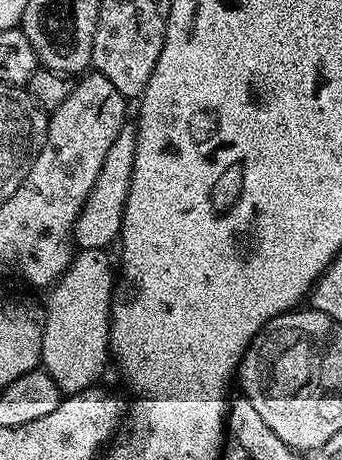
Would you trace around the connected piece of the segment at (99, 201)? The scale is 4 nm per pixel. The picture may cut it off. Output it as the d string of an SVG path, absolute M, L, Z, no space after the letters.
M126 123L119 131L115 143L111 143L111 151L107 151L107 159L103 159L99 179L95 179L95 187L91 187L85 206L81 208L81 216L73 225L73 239L81 249L108 250L109 244L112 241L114 244L120 238L127 191L131 187L136 146L137 130L132 124Z

